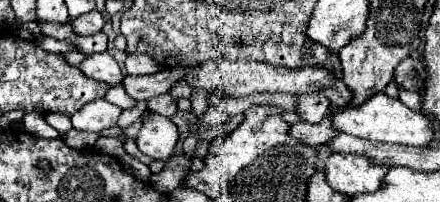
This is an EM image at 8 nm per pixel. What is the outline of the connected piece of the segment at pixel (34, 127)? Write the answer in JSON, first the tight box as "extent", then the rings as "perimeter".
{"extent":[23,112,60,139],"perimeter":[[[28,112],[23,117],[24,129],[28,133],[45,139],[60,137],[59,132],[51,127],[44,116],[37,112]]]}

